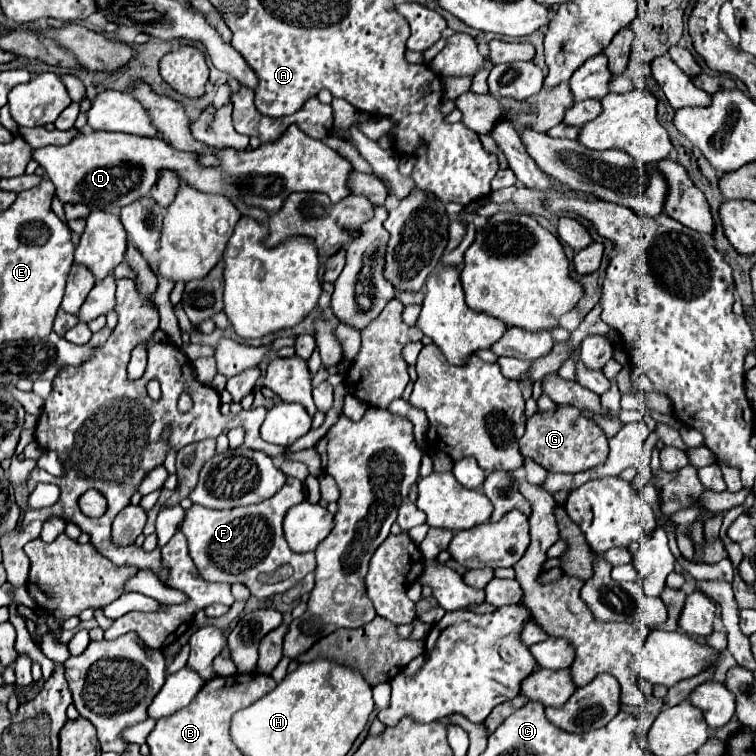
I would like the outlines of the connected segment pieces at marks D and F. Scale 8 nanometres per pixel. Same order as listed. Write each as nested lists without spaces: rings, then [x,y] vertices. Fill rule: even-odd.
[[[292,124],[278,142],[262,144],[256,150],[236,152],[236,150],[228,148],[228,150],[214,150],[214,152],[220,160],[220,166],[204,168],[204,166],[200,166],[196,154],[180,152],[180,150],[172,148],[168,142],[164,142],[162,138],[140,138],[140,136],[122,134],[122,132],[86,130],[86,132],[78,132],[66,146],[46,146],[46,148],[34,150],[32,160],[36,160],[46,170],[48,178],[56,186],[56,196],[62,204],[68,204],[68,202],[70,204],[86,204],[88,208],[94,208],[94,210],[108,210],[112,206],[122,208],[122,206],[128,206],[134,200],[146,196],[150,192],[150,188],[156,184],[162,170],[176,172],[180,178],[184,178],[188,184],[192,184],[194,188],[198,188],[202,192],[222,194],[230,200],[238,198],[250,206],[260,206],[268,212],[278,212],[282,208],[284,200],[292,192],[324,192],[330,196],[332,202],[340,202],[342,198],[346,198],[350,194],[350,188],[348,188],[348,176],[352,174],[350,160],[346,160],[344,156],[340,156],[338,152],[328,148],[324,142],[312,140],[310,136],[300,132],[300,128],[296,128],[296,124]]]
[[[288,478],[286,484],[272,498],[260,504],[232,508],[232,510],[208,510],[204,506],[192,504],[192,508],[186,510],[186,516],[180,524],[180,532],[188,540],[190,558],[194,560],[200,576],[208,582],[226,582],[226,584],[240,582],[248,586],[248,590],[256,598],[272,598],[288,590],[298,580],[302,580],[308,572],[314,570],[316,560],[314,556],[292,552],[282,534],[284,514],[302,500],[304,500],[302,482],[296,478]],[[282,564],[290,564],[294,568],[294,574],[288,580],[276,584],[262,584],[258,580],[260,574],[274,572]]]

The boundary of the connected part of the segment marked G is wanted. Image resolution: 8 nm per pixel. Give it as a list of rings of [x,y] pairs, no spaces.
[[[554,408],[554,410],[536,410],[526,420],[526,432],[520,440],[520,454],[534,460],[548,472],[576,474],[590,470],[608,458],[608,440],[600,426],[586,418],[576,408]]]

